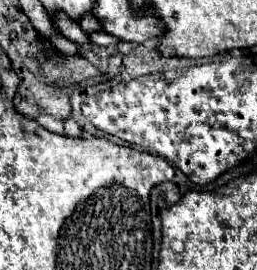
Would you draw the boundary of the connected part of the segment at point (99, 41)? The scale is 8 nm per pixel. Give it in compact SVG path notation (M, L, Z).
M104 31L102 33L88 33L88 37L90 37L90 43L94 43L94 45L116 45L118 43L116 37L112 37Z

